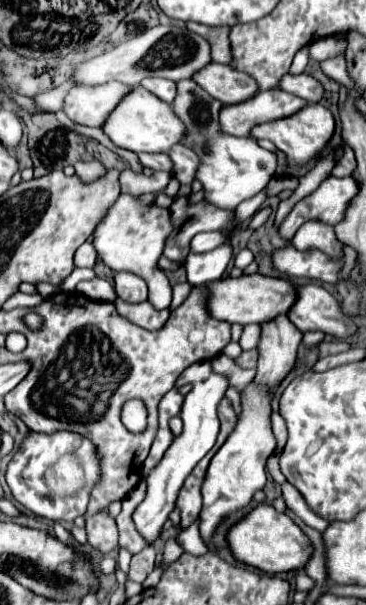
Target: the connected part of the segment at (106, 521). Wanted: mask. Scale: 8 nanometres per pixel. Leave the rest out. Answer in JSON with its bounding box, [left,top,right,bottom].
[86,508,118,554]

